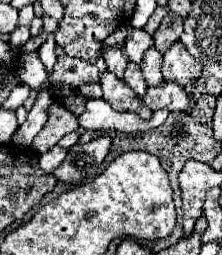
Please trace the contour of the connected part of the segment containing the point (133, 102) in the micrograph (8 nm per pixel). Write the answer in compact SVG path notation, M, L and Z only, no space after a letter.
M103 71L99 85L103 89L103 99L109 105L113 105L117 111L131 111L131 113L137 113L143 119L149 119L151 109L143 105L143 101L131 91L131 87L123 79L115 77L109 71Z

